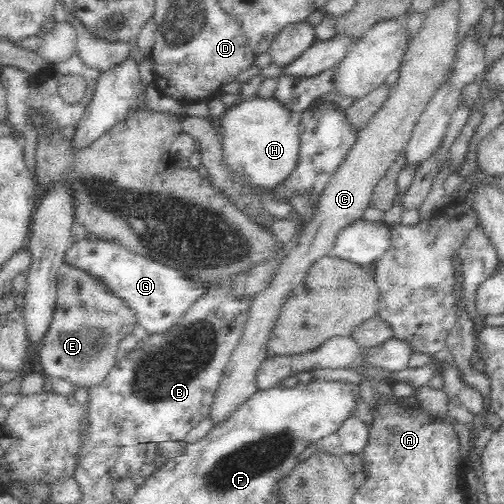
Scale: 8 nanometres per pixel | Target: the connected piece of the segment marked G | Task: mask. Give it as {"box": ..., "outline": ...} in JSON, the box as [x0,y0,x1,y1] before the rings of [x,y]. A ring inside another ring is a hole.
{"box":[64,238,206,334],"outline":[[[104,238],[94,240],[76,240],[64,252],[64,265],[82,270],[82,273],[90,274],[102,283],[112,296],[120,298],[130,310],[135,313],[137,322],[140,323],[148,334],[164,332],[174,324],[194,302],[206,294],[206,286],[200,283],[194,283],[186,279],[185,274],[170,268],[170,266],[158,262],[150,257],[144,257],[133,254],[130,249],[116,242],[107,242]]]}

